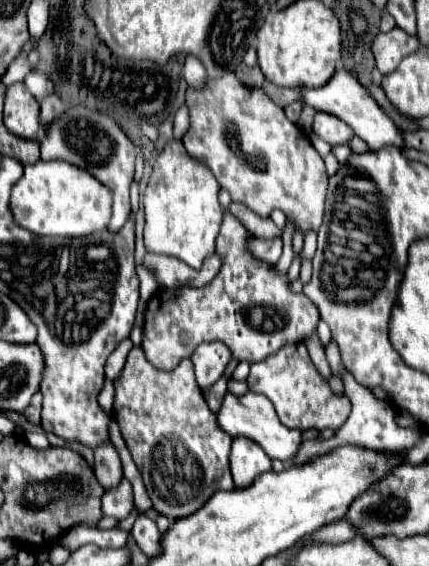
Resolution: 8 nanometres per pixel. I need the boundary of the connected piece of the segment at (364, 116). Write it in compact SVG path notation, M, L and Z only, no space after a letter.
M338 69L334 73L334 77L326 85L322 85L322 87L316 87L316 89L300 87L300 97L302 97L304 105L314 107L316 111L330 113L330 115L342 119L344 123L348 123L354 129L354 133L358 137L362 137L370 145L372 151L378 151L378 149L388 147L388 145L402 147L402 135L400 135L398 127L394 125L394 121L378 107L378 103L370 97L370 93L346 69Z

